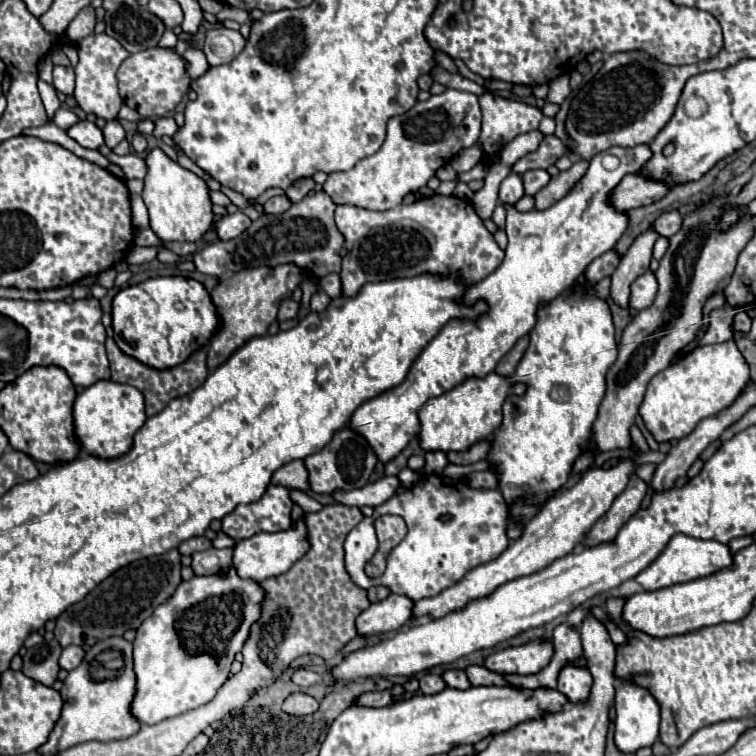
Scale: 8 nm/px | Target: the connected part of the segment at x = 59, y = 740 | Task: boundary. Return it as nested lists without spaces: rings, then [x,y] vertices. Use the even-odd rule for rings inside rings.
[[[110,637],[96,643],[86,653],[84,661],[64,679],[64,687],[60,689],[64,699],[60,721],[38,751],[42,755],[52,755],[86,741],[118,741],[136,735],[142,723],[130,715],[134,691],[136,675],[132,667],[132,643],[128,643],[124,637]]]

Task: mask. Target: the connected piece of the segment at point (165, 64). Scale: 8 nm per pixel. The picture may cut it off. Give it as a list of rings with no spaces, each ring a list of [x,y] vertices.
[[[150,47],[146,51],[132,53],[126,57],[118,69],[120,95],[124,103],[136,109],[144,119],[164,117],[164,113],[174,111],[176,105],[186,97],[190,89],[190,75],[186,71],[186,59],[176,53],[176,49]]]

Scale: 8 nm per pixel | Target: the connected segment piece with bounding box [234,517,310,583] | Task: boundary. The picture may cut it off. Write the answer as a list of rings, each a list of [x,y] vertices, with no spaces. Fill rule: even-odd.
[[[300,517],[292,523],[292,527],[276,533],[258,533],[250,539],[238,541],[234,547],[234,567],[242,579],[256,579],[262,583],[268,577],[286,573],[306,551],[310,549],[310,543],[306,543],[306,521]]]

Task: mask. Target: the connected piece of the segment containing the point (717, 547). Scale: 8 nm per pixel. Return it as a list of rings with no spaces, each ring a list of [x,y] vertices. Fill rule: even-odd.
[[[674,535],[672,541],[668,543],[668,547],[660,553],[660,557],[656,561],[652,561],[638,577],[636,581],[646,589],[646,591],[656,591],[656,589],[664,589],[676,583],[686,583],[686,581],[694,581],[700,577],[708,577],[720,569],[728,569],[734,565],[734,555],[730,551],[728,545],[718,543],[718,541],[704,541],[704,539],[696,539],[696,537],[688,537],[688,535]]]

